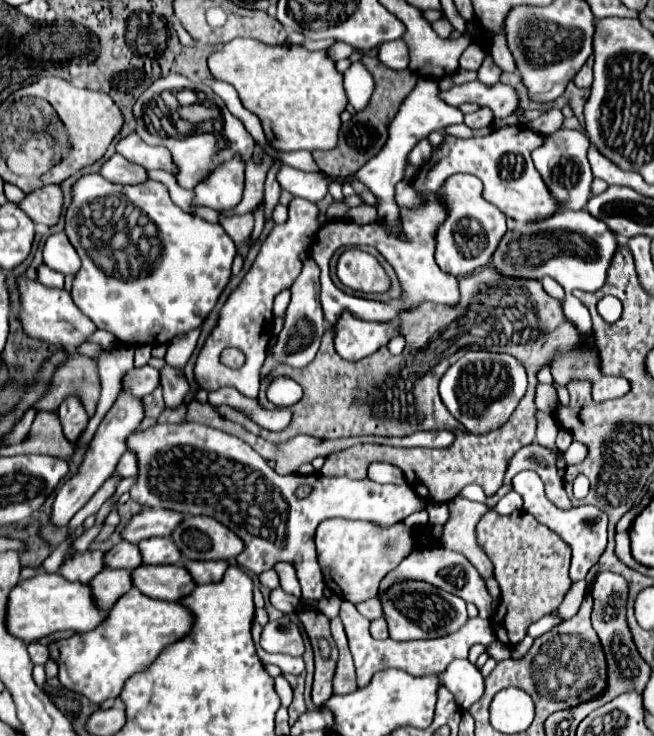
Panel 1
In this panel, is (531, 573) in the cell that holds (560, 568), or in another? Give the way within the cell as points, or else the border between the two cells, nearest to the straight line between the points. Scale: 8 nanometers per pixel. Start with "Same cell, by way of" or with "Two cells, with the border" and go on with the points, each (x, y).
Same cell, by way of (546, 572)

